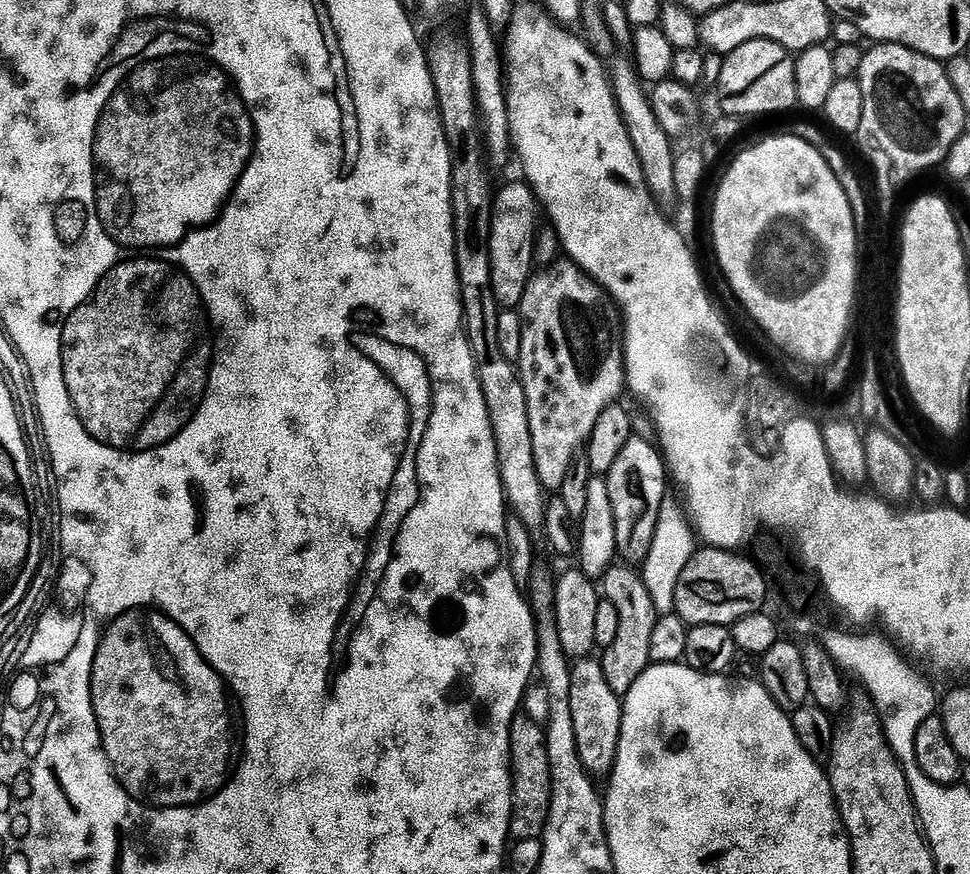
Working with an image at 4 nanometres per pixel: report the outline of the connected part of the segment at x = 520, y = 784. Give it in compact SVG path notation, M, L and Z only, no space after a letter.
M524 714L517 715L512 723L512 830L513 841L538 840L544 835L548 824L548 807L552 801L552 779L550 778L550 758L548 757L548 737L545 729L540 728Z

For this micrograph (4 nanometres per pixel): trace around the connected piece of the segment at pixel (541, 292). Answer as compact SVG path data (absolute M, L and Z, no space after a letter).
M571 262L556 264L553 268L548 268L545 272L537 271L529 280L522 302L518 305L518 313L528 325L524 328L524 337L520 340L520 360L518 359L518 371L520 381L526 394L526 410L528 411L528 421L530 422L530 438L533 440L533 462L535 464L534 476L538 481L541 489L554 488L550 490L560 490L564 484L564 479L568 476L568 463L572 460L572 455L576 452L576 447L583 445L594 430L594 422L600 417L600 411L607 408L613 403L614 396L608 389L608 371L611 370L612 364L612 336L608 333L608 328L604 325L604 304L600 301L602 289L592 277L586 275L578 265Z

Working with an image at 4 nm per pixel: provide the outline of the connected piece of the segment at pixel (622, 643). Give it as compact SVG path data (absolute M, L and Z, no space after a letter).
M613 563L600 578L600 590L603 597L614 606L618 612L618 633L611 646L603 651L600 658L604 677L610 690L619 697L624 697L633 688L634 682L650 666L650 636L658 619L658 613L653 606L649 591L641 573L628 566Z

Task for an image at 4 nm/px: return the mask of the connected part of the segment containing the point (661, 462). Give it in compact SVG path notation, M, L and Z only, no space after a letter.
M640 434L633 435L618 454L611 470L606 473L616 523L616 542L621 549L643 549L651 544L656 534L656 523L660 521L660 509L666 504L664 491L668 484L670 488L670 473L661 449L653 441L652 444L643 440Z

